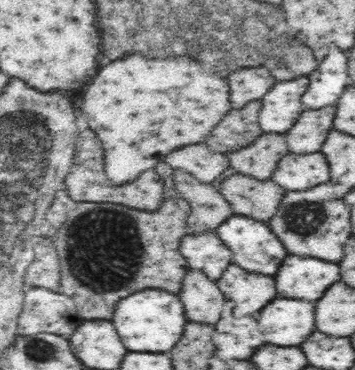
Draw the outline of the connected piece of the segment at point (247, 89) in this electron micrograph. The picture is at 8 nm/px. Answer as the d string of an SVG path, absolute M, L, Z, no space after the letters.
M260 65L240 67L229 75L231 85L231 107L239 109L249 101L261 99L277 81L269 69Z

